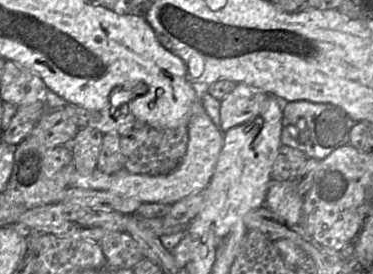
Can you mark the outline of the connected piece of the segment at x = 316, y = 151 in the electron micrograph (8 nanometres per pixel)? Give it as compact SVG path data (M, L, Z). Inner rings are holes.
M310 101L283 102L281 144L297 148L308 158L322 160L335 149L349 144L349 134L356 124L343 109L328 103Z

